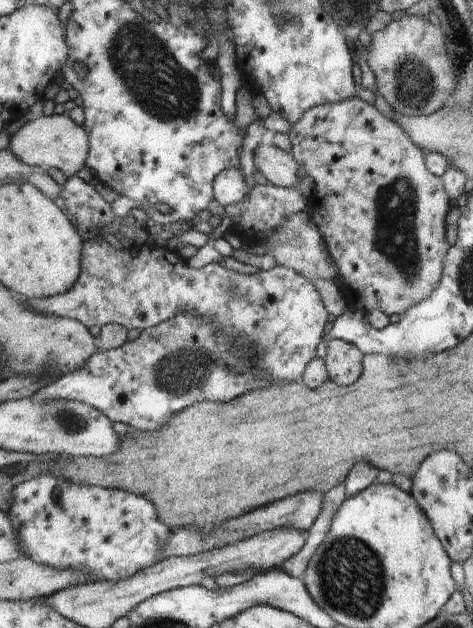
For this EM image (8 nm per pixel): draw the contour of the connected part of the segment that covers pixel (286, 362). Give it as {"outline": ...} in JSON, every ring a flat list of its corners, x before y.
{"outline":[[94,238,94,240,84,241,83,248,83,270,76,283,71,287,70,291,63,292,62,295,54,295,48,298,40,298,40,300,26,300,26,304,34,310,34,312,48,312,49,315,57,317,70,317,87,325,88,328,94,326,104,326,108,323,116,323,124,325,127,330,150,330,152,327,156,327,157,324,164,322,166,319,172,318,176,314,185,313,190,311,199,317,204,317,209,320,219,331,226,331,233,335,240,335,241,339,246,339,249,343,253,344,254,370,258,371,269,384,289,383,290,381,300,381,303,372,314,359,314,352,316,352,316,346,318,342,322,340,322,334,324,334,324,326,328,322,328,311,326,305,323,303,323,297,320,296,319,289,312,286,312,282,304,275,297,273,295,270,286,268,285,266,278,265,275,268,262,270,255,275,247,275,245,273,239,273,238,271,232,271,222,267,219,263,212,263,206,265,204,268,196,269,192,266,188,266,187,261,176,250,169,250,167,248,158,246,156,244,148,245,136,245,132,246,130,250,116,249,109,245,107,241,102,238]]}

